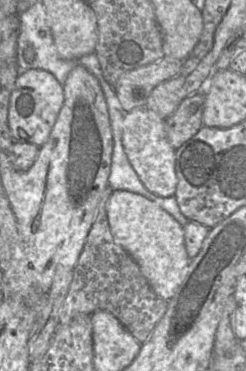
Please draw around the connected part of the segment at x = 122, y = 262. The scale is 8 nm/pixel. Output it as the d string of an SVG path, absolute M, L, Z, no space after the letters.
M107 187L99 200L95 220L73 268L73 280L60 311L60 324L69 323L77 315L106 311L113 314L142 345L165 315L168 300L156 295L136 261L115 242L106 213L112 192Z

